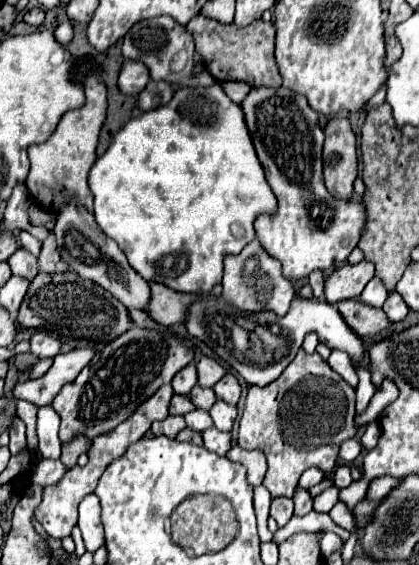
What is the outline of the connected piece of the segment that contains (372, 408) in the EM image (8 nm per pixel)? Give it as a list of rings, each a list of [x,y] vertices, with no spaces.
[[[385,377],[385,379],[383,379],[383,383],[377,387],[377,391],[375,391],[375,395],[373,395],[373,399],[371,399],[369,407],[367,407],[361,415],[357,415],[357,417],[355,417],[357,427],[361,427],[361,425],[367,425],[367,423],[375,421],[375,419],[379,417],[379,413],[381,413],[387,405],[391,405],[397,397],[399,397],[399,389],[397,389],[395,381],[391,381],[389,377]]]

